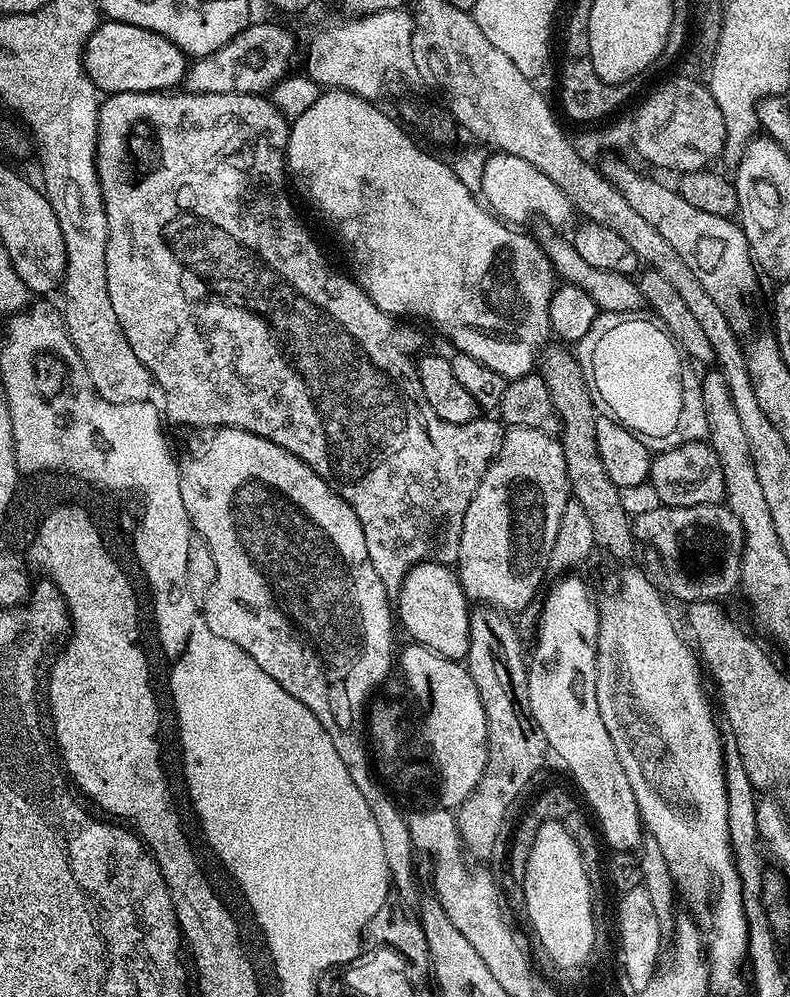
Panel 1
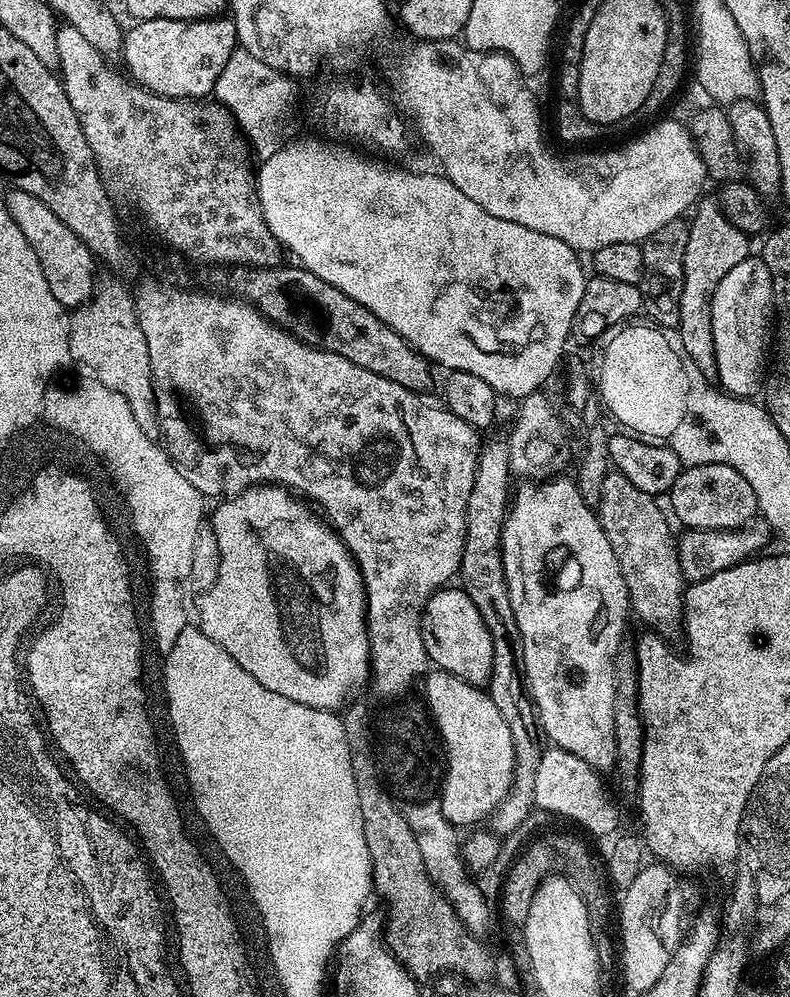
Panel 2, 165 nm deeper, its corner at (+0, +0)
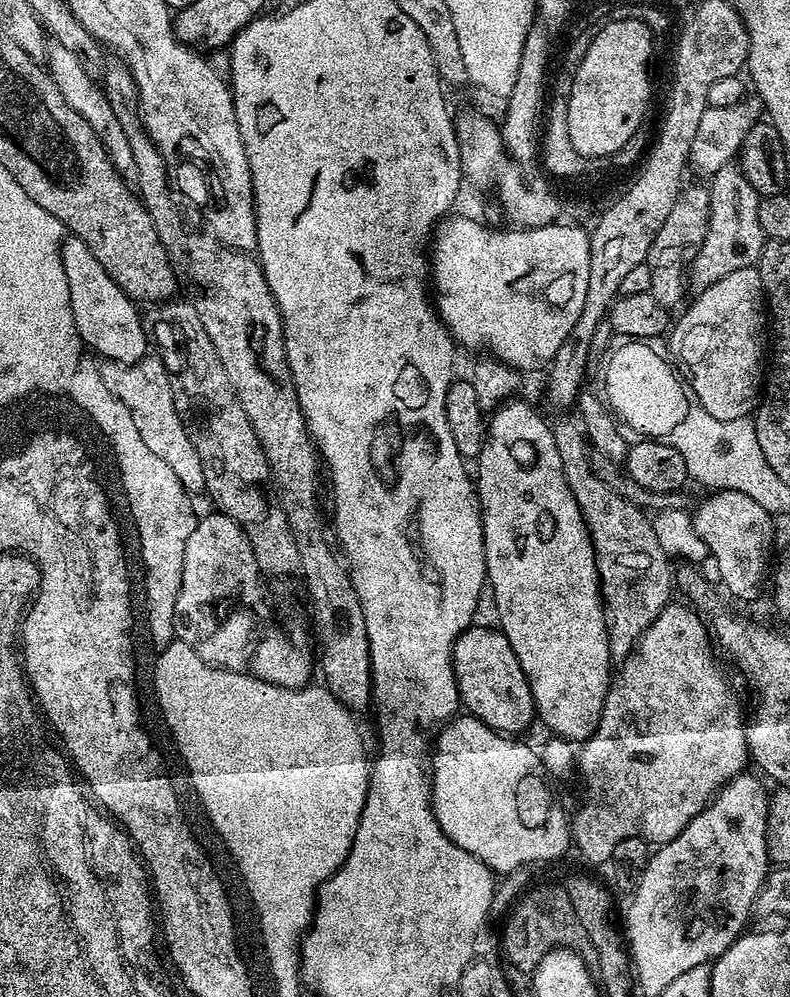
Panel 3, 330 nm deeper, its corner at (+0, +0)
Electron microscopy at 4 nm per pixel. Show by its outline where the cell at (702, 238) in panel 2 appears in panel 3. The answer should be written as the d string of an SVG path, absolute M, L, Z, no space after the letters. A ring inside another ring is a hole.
M733 162L722 166L711 173L712 184L707 185L710 198L710 218L706 226L706 238L702 238L702 246L693 255L688 265L686 284L693 293L705 292L718 278L726 278L726 274L734 274L734 270L750 268L760 263L760 255L766 243L762 226L759 225L759 204L761 197L746 182L746 174L742 174L739 163Z

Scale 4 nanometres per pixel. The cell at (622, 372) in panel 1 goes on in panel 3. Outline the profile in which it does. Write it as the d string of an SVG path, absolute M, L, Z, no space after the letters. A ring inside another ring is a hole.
M651 343L621 344L624 344L621 348L616 346L611 349L602 372L605 392L603 395L609 409L619 417L625 429L633 428L637 437L644 438L647 432L667 432L677 420L680 420L681 413L684 413L684 398L681 391L685 385L676 377L677 369L667 359L664 361L652 349Z

